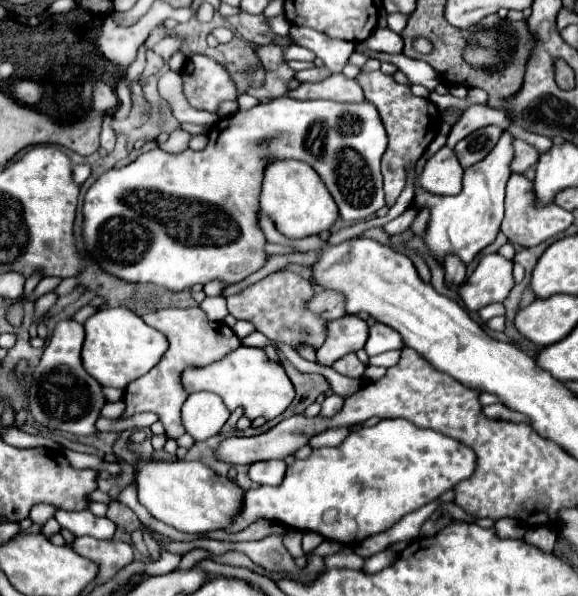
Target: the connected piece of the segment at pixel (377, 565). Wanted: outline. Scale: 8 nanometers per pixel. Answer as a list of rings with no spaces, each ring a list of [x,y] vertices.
[[[383,550],[383,552],[379,552],[379,554],[375,554],[375,556],[371,556],[365,560],[365,566],[363,566],[363,570],[367,572],[367,574],[375,574],[375,572],[381,572],[383,568],[387,568],[387,566],[391,566],[393,562],[395,562],[395,558],[397,558],[397,554],[393,552],[393,550]]]

